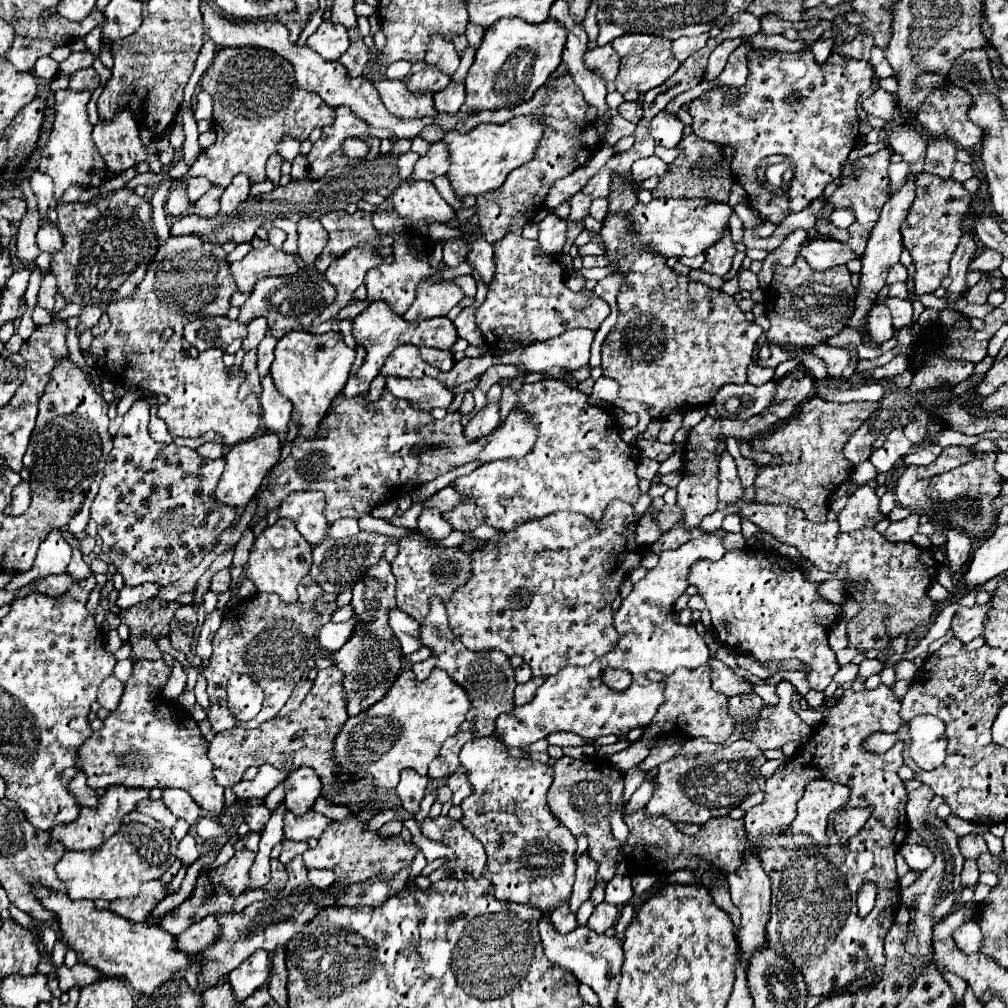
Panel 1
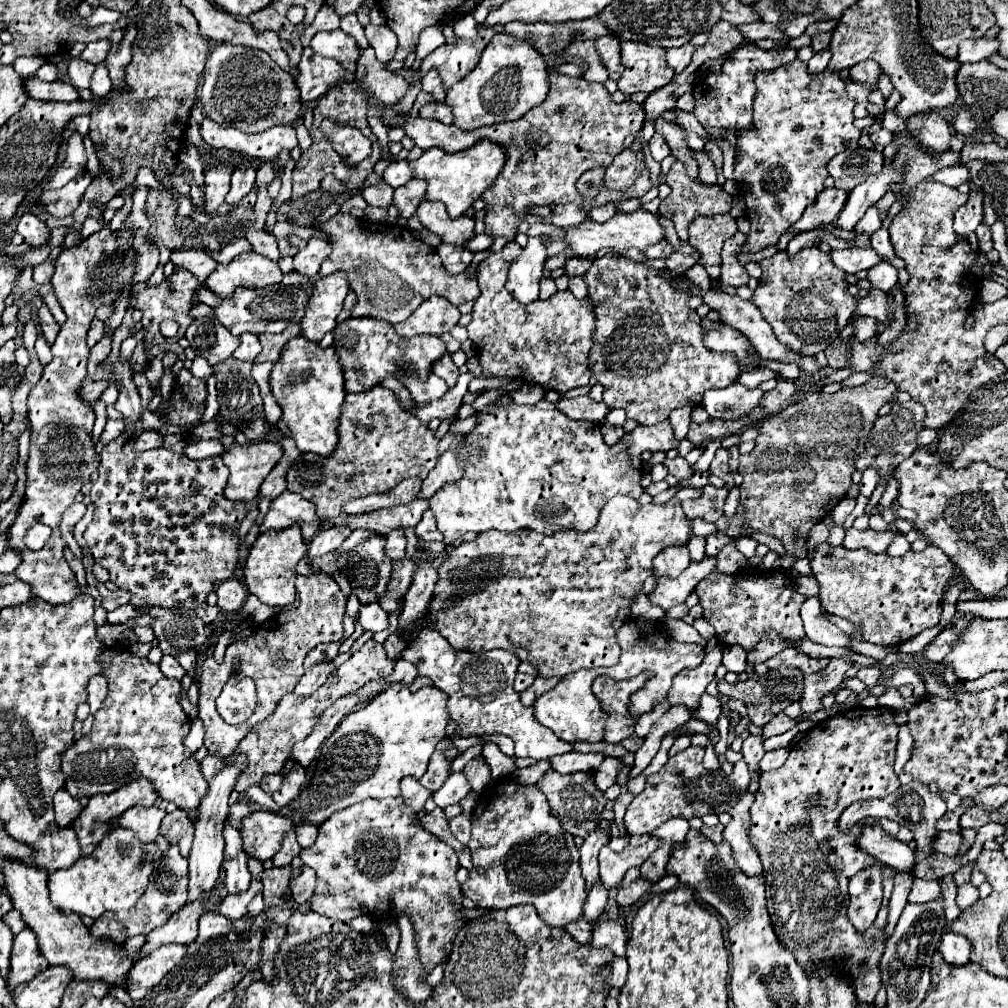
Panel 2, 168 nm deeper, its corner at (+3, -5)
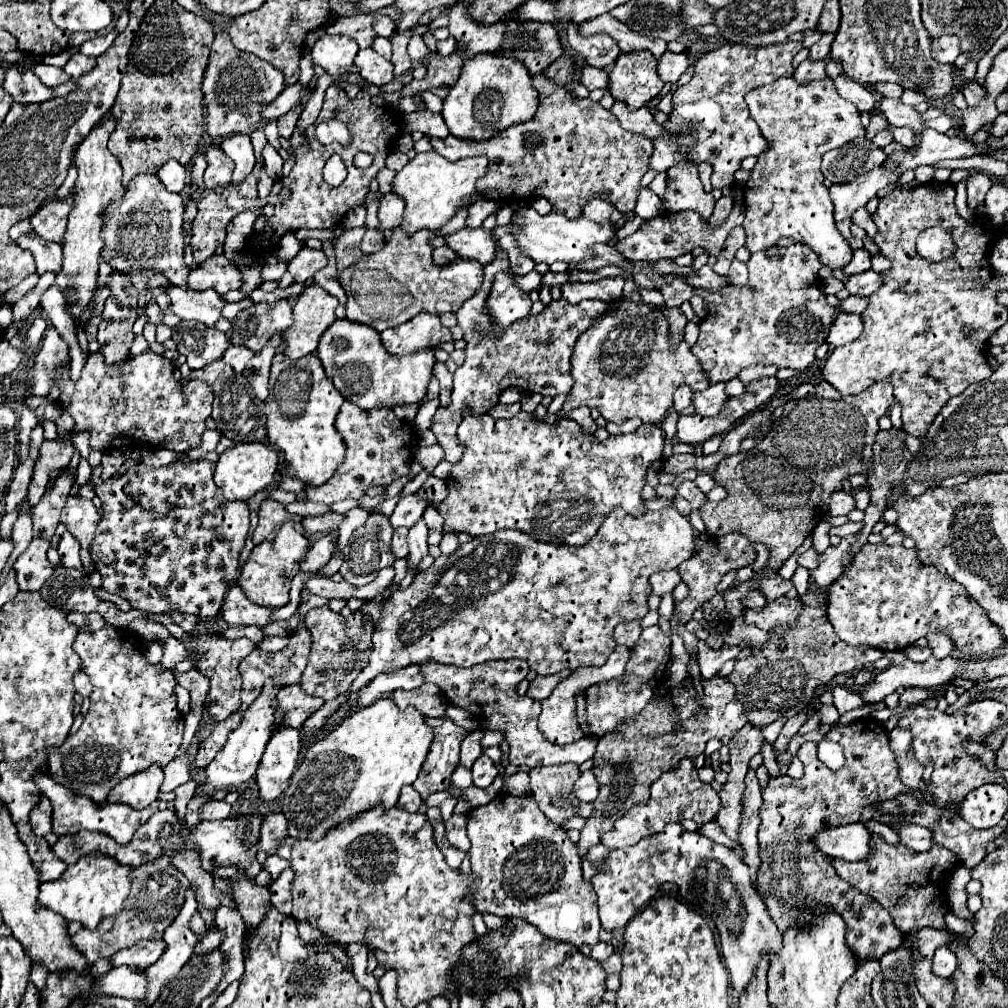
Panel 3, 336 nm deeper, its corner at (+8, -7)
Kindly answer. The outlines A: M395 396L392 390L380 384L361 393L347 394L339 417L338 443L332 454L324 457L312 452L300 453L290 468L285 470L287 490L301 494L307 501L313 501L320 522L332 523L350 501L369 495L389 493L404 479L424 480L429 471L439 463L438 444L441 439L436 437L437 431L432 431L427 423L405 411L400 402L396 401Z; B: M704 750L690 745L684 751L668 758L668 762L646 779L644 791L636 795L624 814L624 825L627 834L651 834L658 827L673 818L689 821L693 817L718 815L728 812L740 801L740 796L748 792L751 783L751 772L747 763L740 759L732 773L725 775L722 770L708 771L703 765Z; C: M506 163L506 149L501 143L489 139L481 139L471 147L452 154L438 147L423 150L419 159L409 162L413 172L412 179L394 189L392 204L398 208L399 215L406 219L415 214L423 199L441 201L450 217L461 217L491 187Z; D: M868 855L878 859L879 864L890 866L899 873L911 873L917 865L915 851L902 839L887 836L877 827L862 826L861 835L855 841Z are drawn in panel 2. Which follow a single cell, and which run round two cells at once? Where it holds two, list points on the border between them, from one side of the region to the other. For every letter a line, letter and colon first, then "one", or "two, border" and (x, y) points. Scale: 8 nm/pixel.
A: one
B: one
C: two, border (413, 176), (423, 178), (426, 181), (424, 198)
D: one

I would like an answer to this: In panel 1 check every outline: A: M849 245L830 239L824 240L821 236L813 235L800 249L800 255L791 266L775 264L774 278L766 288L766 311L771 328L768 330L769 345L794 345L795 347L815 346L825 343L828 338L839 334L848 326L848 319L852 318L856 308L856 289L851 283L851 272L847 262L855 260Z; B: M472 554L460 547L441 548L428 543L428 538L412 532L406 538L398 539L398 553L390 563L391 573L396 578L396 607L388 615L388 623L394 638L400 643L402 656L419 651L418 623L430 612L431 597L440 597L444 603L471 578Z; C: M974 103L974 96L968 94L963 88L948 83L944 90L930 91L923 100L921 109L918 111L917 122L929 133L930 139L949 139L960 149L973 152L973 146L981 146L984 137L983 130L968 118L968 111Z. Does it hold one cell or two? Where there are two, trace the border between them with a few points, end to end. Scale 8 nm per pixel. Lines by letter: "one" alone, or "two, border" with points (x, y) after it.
A: two, border (799, 255), (809, 265), (819, 270), (828, 269), (840, 264), (844, 265)
B: two, border (395, 607), (406, 612), (417, 623)
C: one

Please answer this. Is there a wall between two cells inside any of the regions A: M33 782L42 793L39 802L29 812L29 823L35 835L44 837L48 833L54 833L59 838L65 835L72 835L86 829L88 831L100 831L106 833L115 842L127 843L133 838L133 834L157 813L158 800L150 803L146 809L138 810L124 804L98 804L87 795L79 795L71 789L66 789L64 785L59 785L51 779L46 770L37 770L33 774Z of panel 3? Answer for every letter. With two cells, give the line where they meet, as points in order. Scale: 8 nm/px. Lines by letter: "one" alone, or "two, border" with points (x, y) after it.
A: two, border (42, 796), (44, 795), (51, 805), (52, 831)

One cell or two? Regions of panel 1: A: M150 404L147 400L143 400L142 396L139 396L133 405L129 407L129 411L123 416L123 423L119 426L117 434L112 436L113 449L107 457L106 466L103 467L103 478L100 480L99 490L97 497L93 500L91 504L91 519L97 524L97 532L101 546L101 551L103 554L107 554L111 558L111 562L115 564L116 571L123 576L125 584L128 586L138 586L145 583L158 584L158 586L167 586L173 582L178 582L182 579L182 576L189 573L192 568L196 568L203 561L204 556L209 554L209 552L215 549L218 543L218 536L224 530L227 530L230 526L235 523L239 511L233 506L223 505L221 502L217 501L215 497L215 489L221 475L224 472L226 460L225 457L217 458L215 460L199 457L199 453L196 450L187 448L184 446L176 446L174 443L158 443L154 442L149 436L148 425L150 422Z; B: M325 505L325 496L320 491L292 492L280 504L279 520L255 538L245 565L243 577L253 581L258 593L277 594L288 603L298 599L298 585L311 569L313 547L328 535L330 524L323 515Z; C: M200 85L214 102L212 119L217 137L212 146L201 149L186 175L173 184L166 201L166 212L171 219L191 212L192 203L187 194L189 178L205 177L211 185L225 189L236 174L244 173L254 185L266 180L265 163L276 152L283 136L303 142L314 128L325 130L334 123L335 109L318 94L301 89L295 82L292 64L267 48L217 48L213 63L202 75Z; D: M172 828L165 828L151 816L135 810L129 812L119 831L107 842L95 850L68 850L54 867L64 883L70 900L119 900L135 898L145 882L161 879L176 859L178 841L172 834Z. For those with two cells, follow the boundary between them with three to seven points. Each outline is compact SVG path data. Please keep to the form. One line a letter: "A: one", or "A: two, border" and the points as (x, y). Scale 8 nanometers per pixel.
A: one
B: two, border (280, 517), (291, 519), (294, 522), (295, 528), (312, 547)
C: one
D: one

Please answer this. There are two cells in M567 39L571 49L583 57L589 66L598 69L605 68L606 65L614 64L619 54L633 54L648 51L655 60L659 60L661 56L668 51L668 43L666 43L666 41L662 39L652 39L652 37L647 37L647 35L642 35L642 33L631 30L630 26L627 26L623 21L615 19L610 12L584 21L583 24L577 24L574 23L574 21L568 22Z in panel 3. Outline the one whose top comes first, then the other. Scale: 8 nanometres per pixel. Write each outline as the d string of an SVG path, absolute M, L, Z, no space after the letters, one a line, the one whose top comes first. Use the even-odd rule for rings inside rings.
M610 12L603 13L599 17L589 19L580 24L580 34L583 34L583 36L601 32L608 33L610 37L617 41L621 54L648 51L655 60L659 60L668 51L666 41L652 39L652 37L647 37L647 35L631 30L630 26L627 26L623 21L615 19Z
M574 21L568 22L567 39L571 49L583 57L589 66L598 69L614 64L621 54L617 41L608 33L601 32L583 36L580 34L580 24Z

